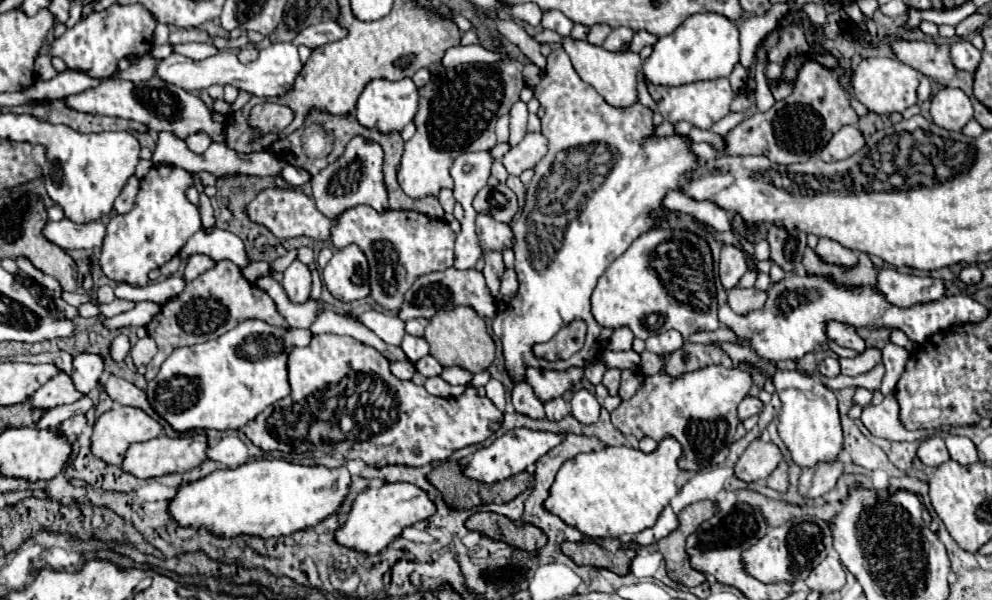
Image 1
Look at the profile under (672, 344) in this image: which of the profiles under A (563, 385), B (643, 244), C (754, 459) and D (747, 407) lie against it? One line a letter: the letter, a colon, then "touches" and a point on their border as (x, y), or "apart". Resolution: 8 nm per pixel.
A: apart
B: touches (667, 331)
C: apart
D: apart

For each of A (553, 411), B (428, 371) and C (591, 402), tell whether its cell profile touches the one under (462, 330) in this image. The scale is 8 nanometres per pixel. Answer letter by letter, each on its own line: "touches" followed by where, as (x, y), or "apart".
A: apart
B: touches (436, 360)
C: apart

